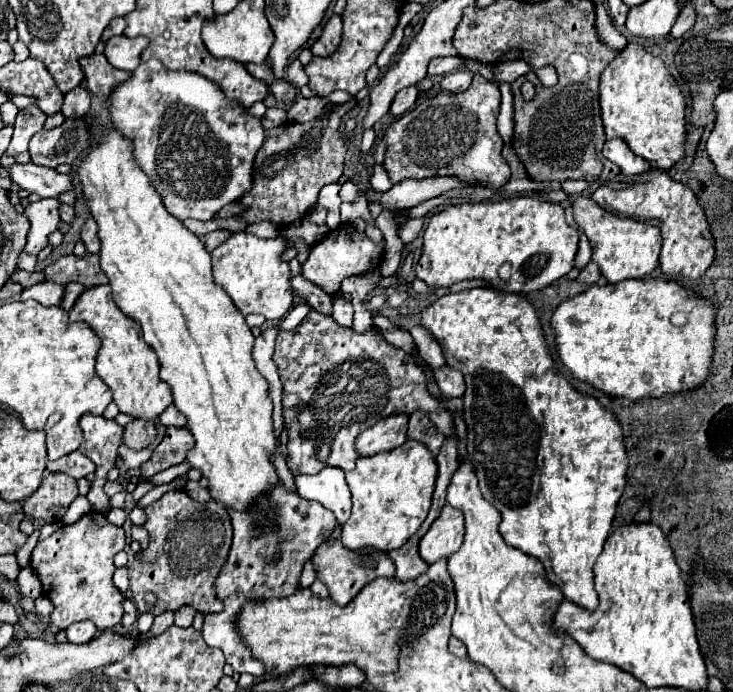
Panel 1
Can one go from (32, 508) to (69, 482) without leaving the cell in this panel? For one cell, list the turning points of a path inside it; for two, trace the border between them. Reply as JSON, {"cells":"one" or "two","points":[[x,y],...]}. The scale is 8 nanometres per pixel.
{"cells":"one","points":[[29,503],[51,499]]}

